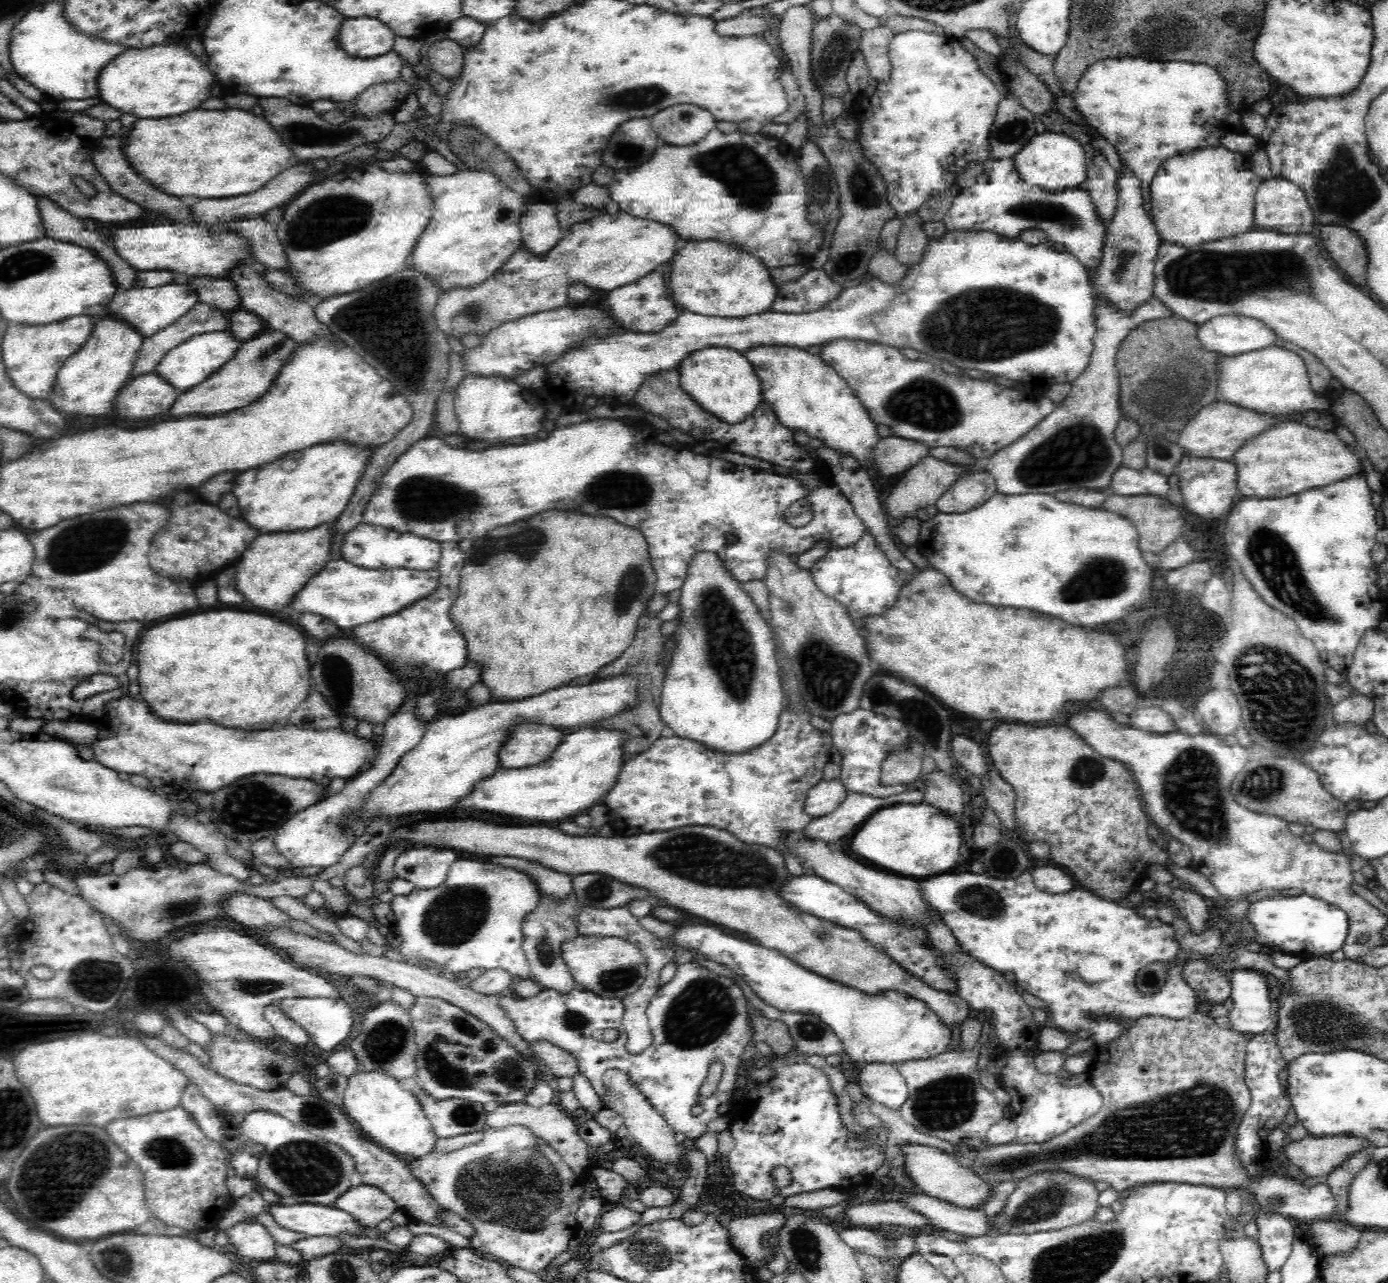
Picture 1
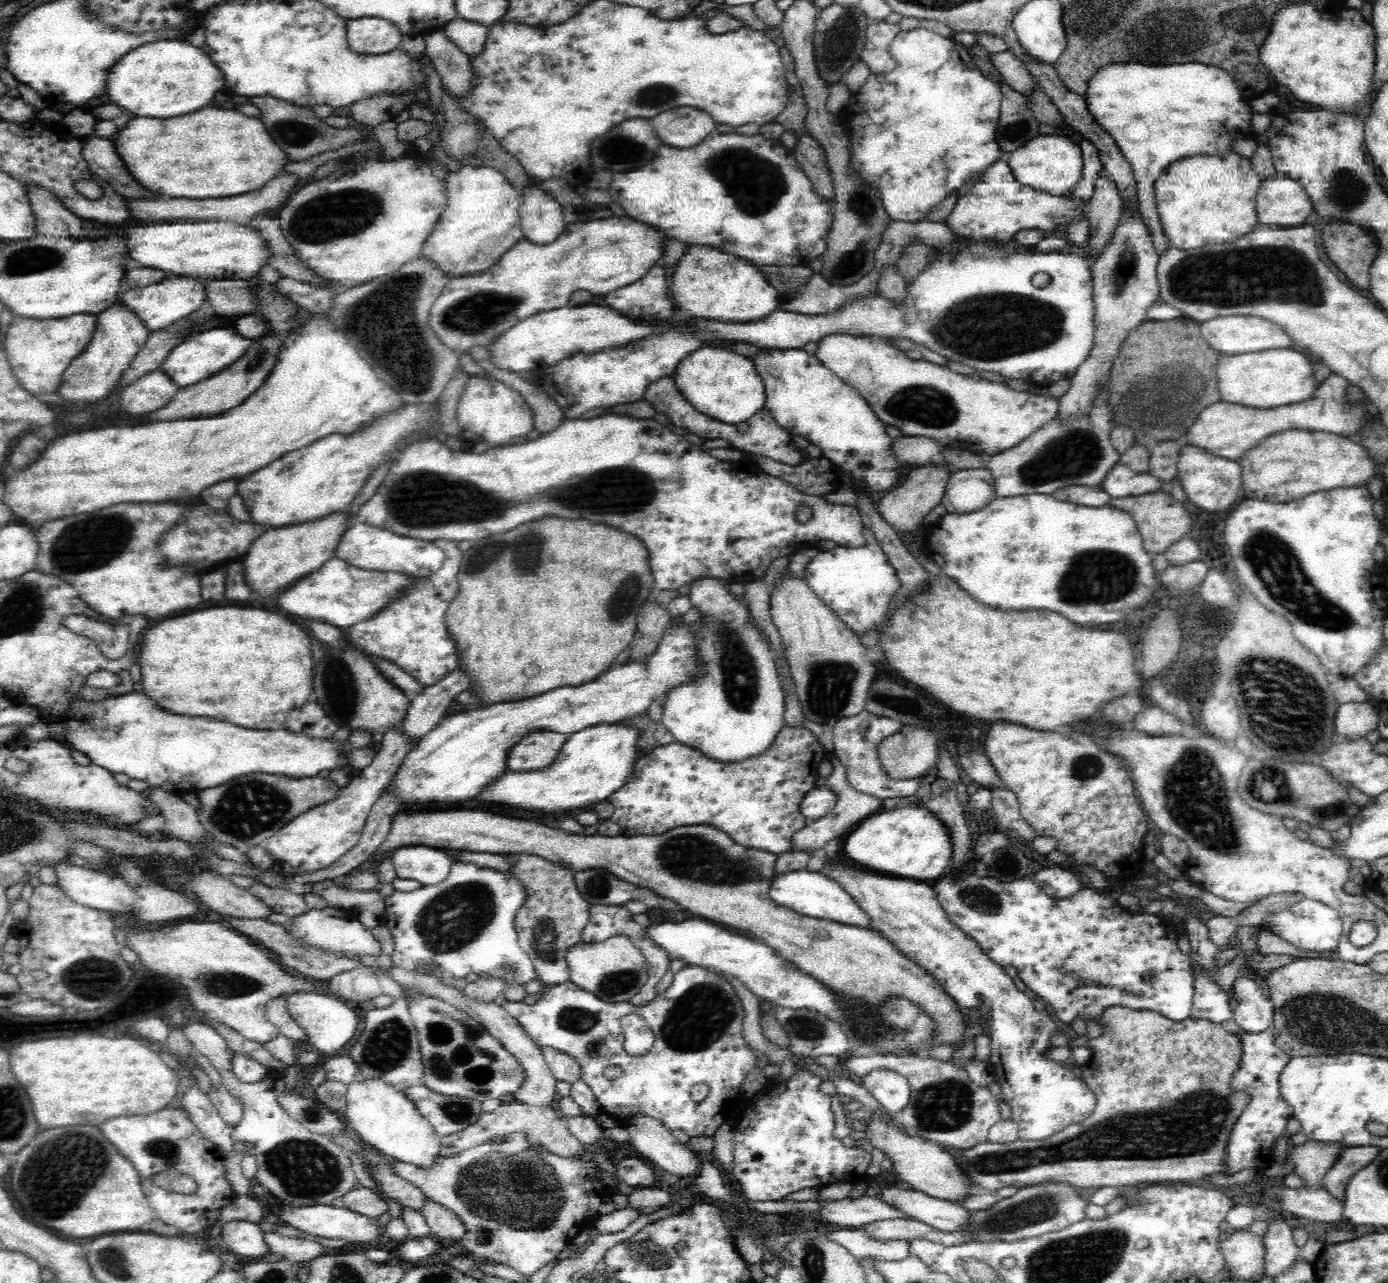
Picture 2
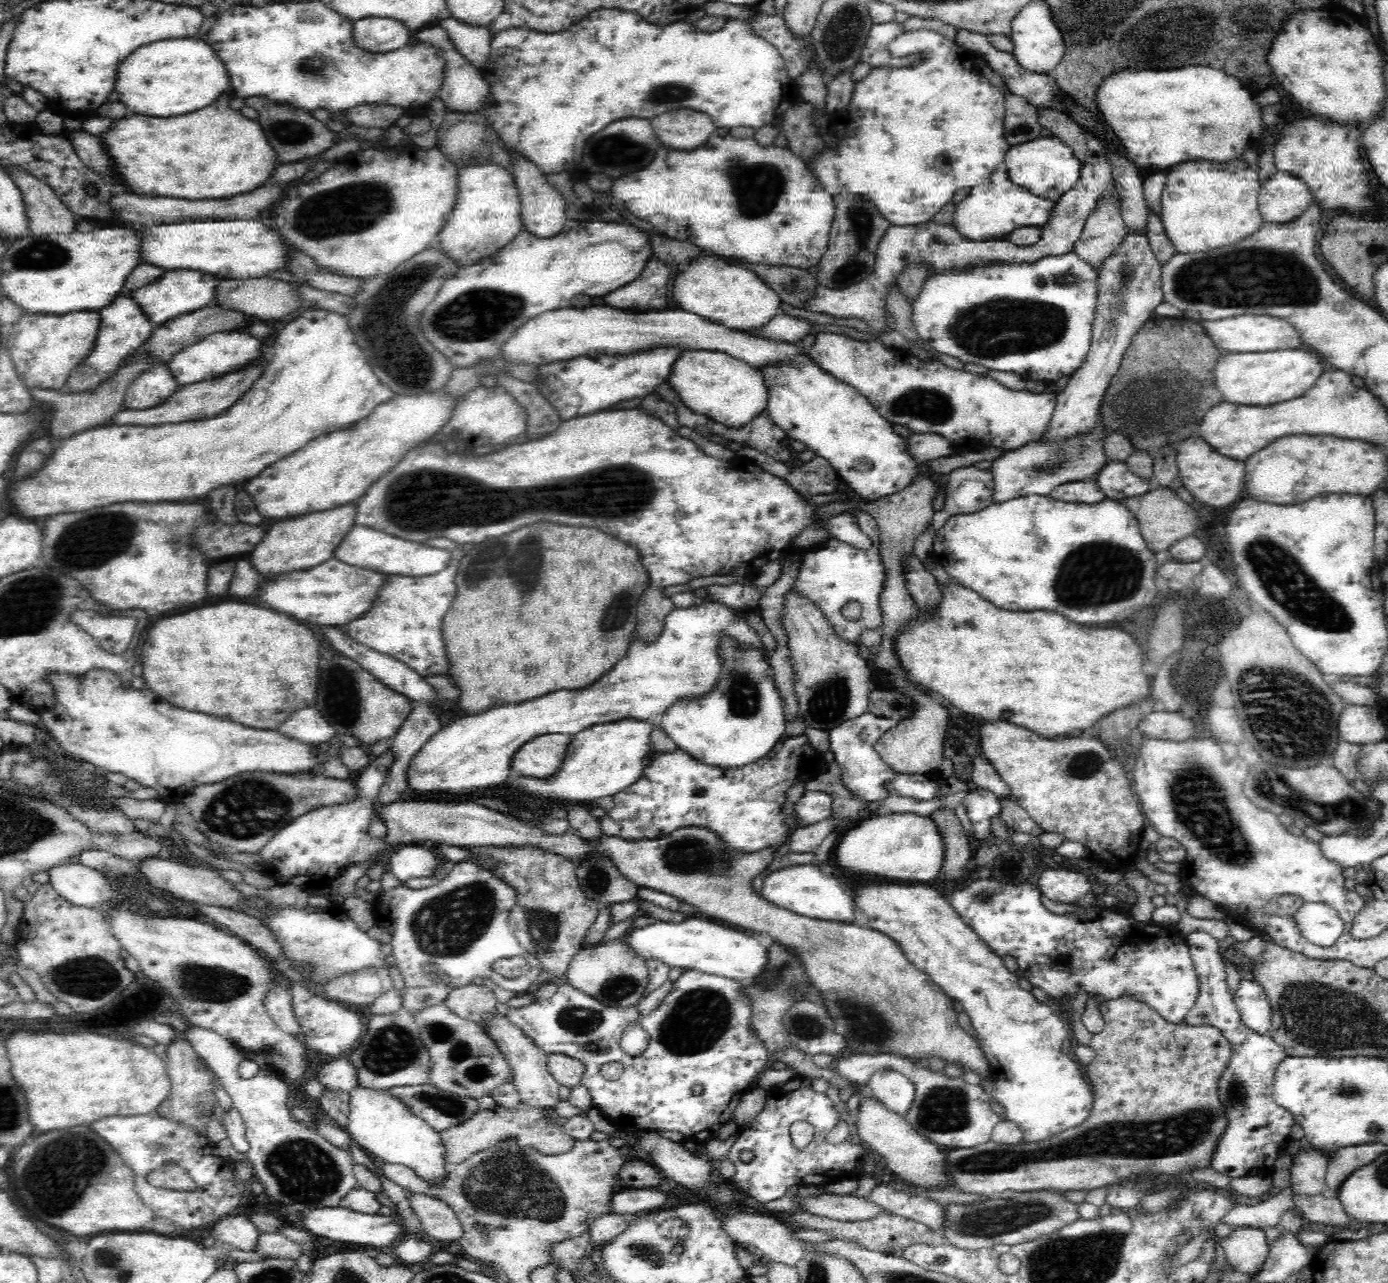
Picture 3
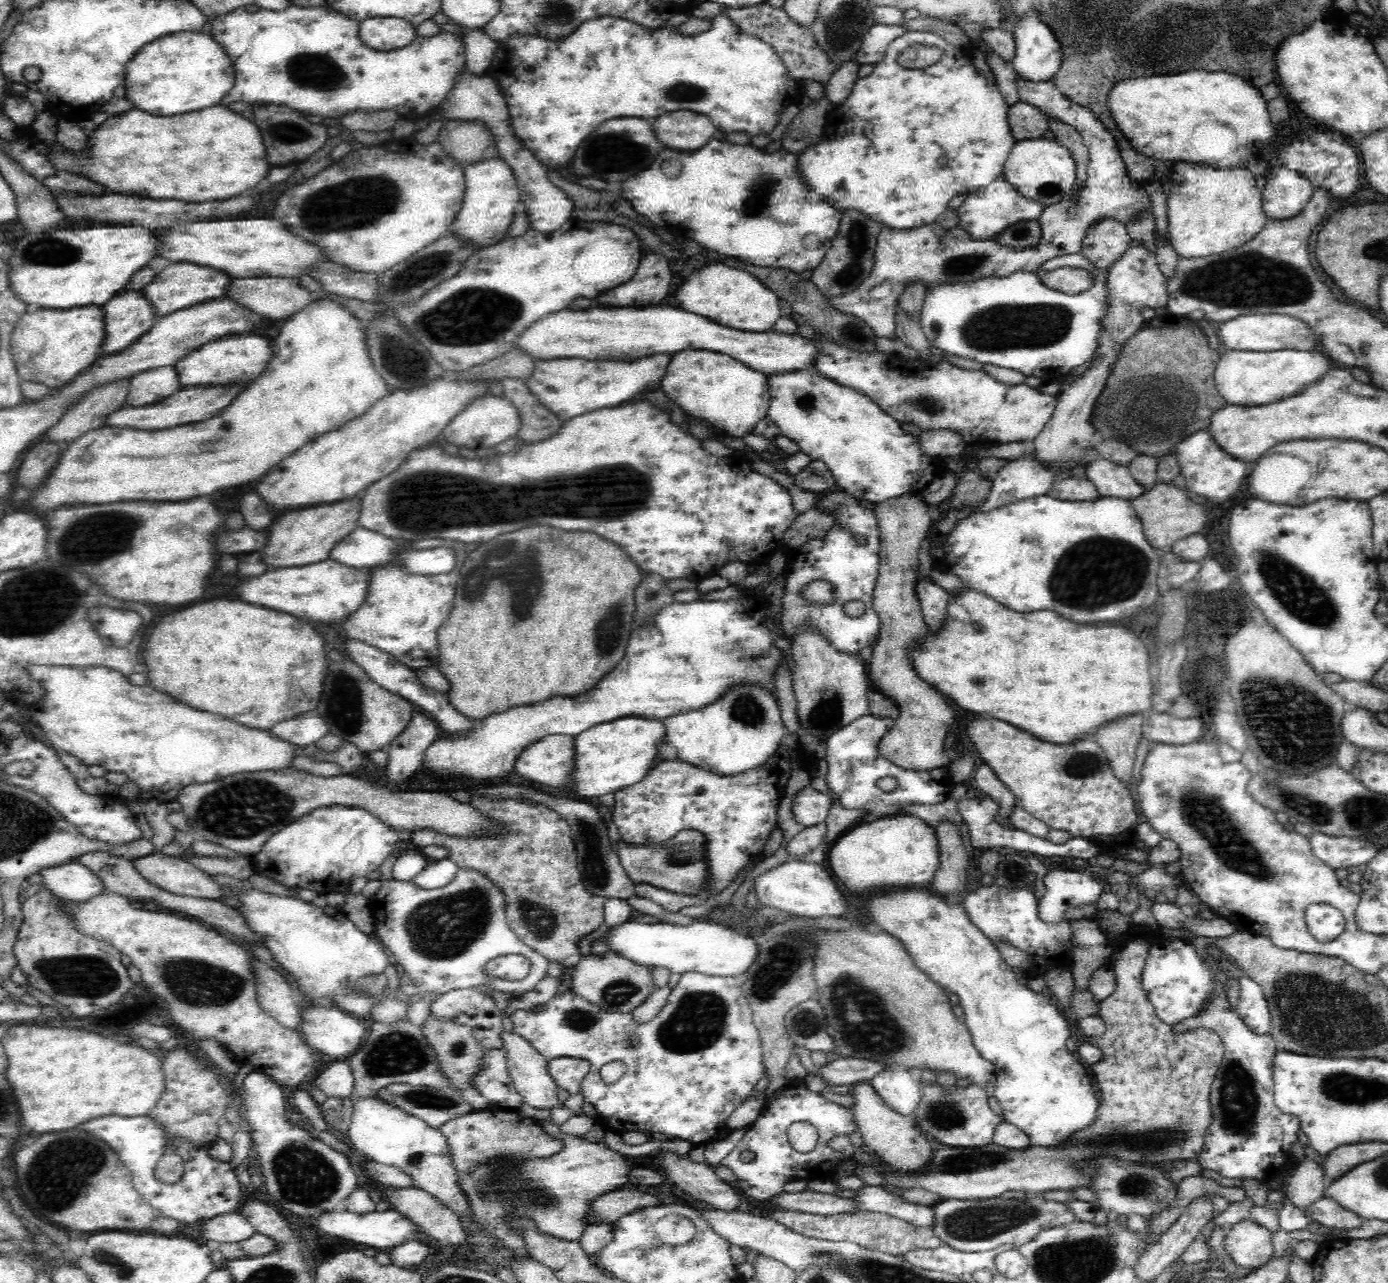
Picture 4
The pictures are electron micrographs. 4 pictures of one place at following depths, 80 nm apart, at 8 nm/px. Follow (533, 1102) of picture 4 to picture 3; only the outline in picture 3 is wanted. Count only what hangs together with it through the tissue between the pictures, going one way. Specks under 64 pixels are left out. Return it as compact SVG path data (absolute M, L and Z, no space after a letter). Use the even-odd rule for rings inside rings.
M500 1014L489 1022L487 1034L497 1044L500 1052L508 1058L508 1065L512 1066L512 1083L519 1092L521 1102L536 1108L554 1108L558 1104L558 1088L556 1080L547 1070L547 1056L536 1046L536 1043L522 1030L516 1028L508 1018L501 1019Z

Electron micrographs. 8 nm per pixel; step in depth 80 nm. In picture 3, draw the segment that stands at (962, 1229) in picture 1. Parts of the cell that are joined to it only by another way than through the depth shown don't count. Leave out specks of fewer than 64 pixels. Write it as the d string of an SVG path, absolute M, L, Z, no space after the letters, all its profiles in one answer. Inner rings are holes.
M876 1185L866 1197L884 1212L924 1224L933 1231L942 1230L944 1207L923 1197L908 1195L887 1185Z

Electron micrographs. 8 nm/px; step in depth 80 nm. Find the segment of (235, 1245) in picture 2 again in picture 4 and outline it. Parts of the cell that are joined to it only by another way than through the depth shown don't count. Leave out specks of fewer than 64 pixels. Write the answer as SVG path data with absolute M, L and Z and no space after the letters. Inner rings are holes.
M236 1211L209 1218L200 1226L199 1231L200 1236L207 1241L216 1240L219 1243L246 1241L254 1233L248 1220Z

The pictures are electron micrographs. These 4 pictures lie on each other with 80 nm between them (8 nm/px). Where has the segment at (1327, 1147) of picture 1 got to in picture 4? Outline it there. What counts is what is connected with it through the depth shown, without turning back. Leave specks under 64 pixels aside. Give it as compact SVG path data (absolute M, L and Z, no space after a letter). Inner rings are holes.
M1310 1159L1296 1162L1290 1173L1284 1191L1296 1208L1306 1211L1308 1206L1323 1197L1325 1173Z

